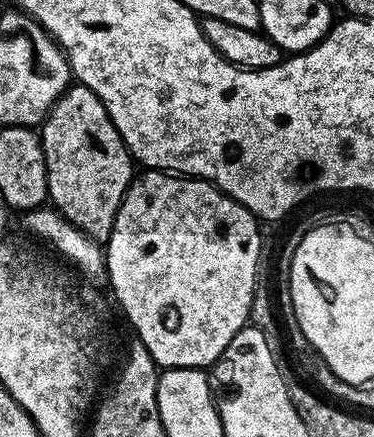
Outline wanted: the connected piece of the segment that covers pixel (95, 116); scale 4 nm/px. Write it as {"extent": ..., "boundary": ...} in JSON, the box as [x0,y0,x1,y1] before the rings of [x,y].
{"extent":[38,83,134,242],"boundary":[[[73,83],[48,111],[48,117],[39,125],[38,135],[46,162],[48,200],[51,207],[61,212],[74,226],[81,228],[91,240],[107,242],[114,230],[120,204],[124,201],[124,195],[128,193],[128,185],[134,179],[134,161],[127,146],[122,142],[106,106],[102,106],[98,94],[94,94],[86,85]]]}

